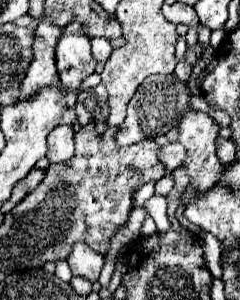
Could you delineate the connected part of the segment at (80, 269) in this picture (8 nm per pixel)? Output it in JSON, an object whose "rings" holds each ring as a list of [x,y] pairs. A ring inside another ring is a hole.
{"rings":[[[82,242],[74,244],[74,250],[68,258],[68,266],[70,266],[72,274],[86,276],[92,283],[98,280],[104,263],[104,256],[90,250],[90,246],[86,246]]]}

